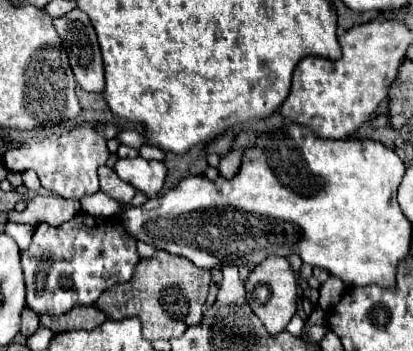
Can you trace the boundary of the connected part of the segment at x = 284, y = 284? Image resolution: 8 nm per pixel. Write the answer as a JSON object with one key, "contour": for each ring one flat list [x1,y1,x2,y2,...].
{"contour":[[285,257,265,259,251,271,245,289,247,289,247,301,253,313,263,321,265,329,273,335,283,331,297,311,297,277,291,263]]}

